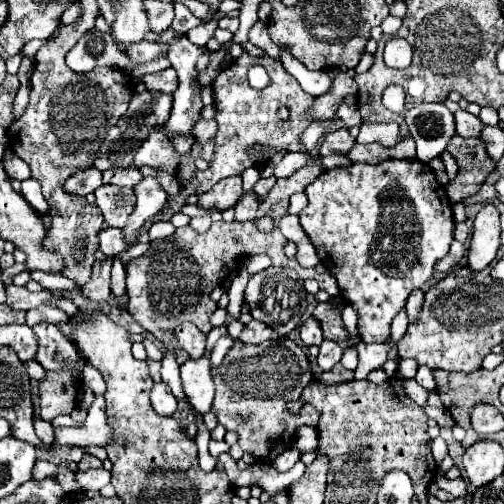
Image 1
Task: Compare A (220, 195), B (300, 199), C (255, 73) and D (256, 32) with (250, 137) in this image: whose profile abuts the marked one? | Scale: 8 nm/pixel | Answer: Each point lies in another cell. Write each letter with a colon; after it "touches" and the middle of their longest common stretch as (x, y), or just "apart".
A: touches (217, 182)
B: apart
C: touches (267, 75)
D: touches (273, 57)

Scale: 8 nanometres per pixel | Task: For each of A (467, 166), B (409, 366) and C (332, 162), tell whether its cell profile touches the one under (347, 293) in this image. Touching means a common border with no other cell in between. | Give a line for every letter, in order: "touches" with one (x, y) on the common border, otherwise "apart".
A: touches (447, 195)
B: apart
C: touches (338, 167)

